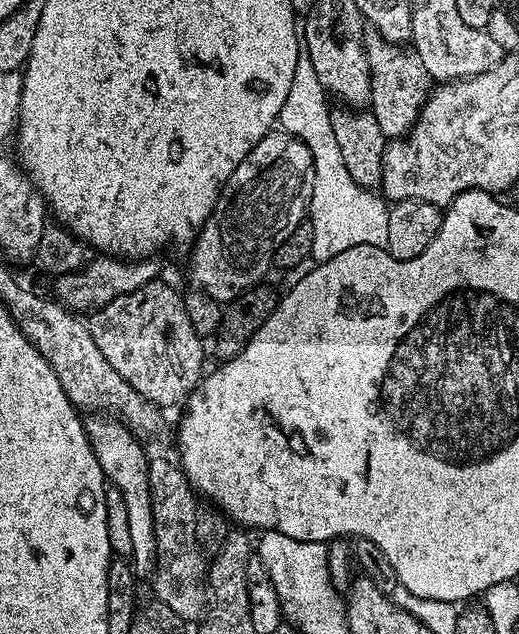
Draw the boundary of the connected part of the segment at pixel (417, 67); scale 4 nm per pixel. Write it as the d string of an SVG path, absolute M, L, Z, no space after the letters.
M380 37L365 39L365 52L371 73L371 93L368 106L373 112L379 129L383 129L386 140L397 141L408 135L421 109L429 98L431 80L419 53L405 45L388 43Z

